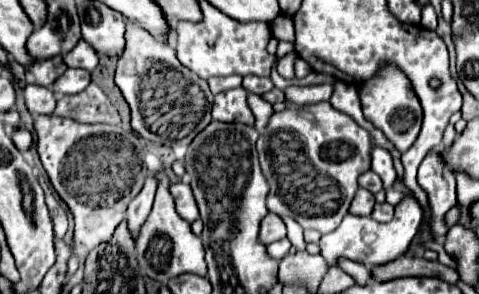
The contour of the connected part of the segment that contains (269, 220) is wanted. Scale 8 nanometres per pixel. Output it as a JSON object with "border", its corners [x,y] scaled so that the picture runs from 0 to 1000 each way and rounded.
{"border":[[[557,728],[549,748],[545,748],[545,782],[541,782],[541,823],[549,823],[549,837],[562,837],[566,823],[578,823],[578,816],[591,816],[599,803],[599,782],[595,782],[595,762],[582,735],[574,728]]]}

